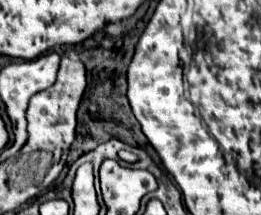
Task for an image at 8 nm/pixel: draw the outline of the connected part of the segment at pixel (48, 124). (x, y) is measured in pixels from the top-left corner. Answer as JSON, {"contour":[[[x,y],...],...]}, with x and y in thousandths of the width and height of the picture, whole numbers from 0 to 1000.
{"contour":[[[238,270],[230,326],[222,326],[222,372],[207,400],[184,419],[130,437],[123,474],[107,493],[107,660],[100,679],[115,698],[184,698],[199,716],[199,781],[153,828],[153,856],[138,884],[176,884],[238,800],[253,744],[261,744],[261,698],[276,660],[291,651],[291,512],[314,465],[314,437],[330,419],[330,316],[307,279],[268,279]]]}

